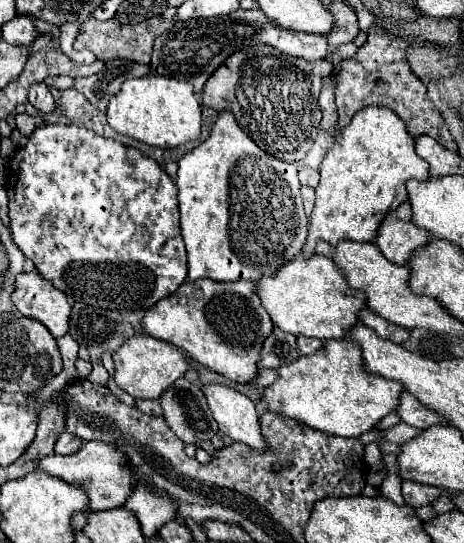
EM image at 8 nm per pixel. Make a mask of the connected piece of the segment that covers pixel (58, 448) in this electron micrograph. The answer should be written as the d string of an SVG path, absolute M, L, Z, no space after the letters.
M62 432L60 438L58 438L58 442L56 442L56 446L54 446L54 452L62 454L62 456L64 454L74 454L74 452L78 452L80 444L82 444L80 438L76 438L76 436L68 434L68 432Z

